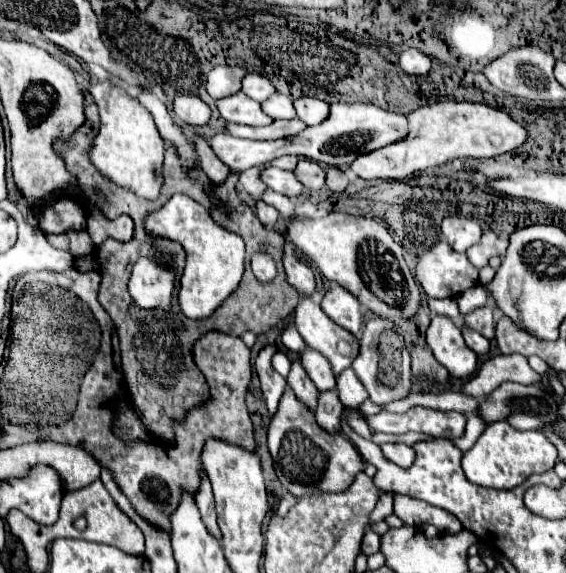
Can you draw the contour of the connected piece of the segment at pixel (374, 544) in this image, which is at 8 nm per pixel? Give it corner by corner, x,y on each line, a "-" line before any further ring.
367,531
365,537
363,537
363,545
361,545
361,549
365,551
365,555
373,555
373,553
377,553
379,547
381,547
379,541
381,541
381,535
379,535
379,533

